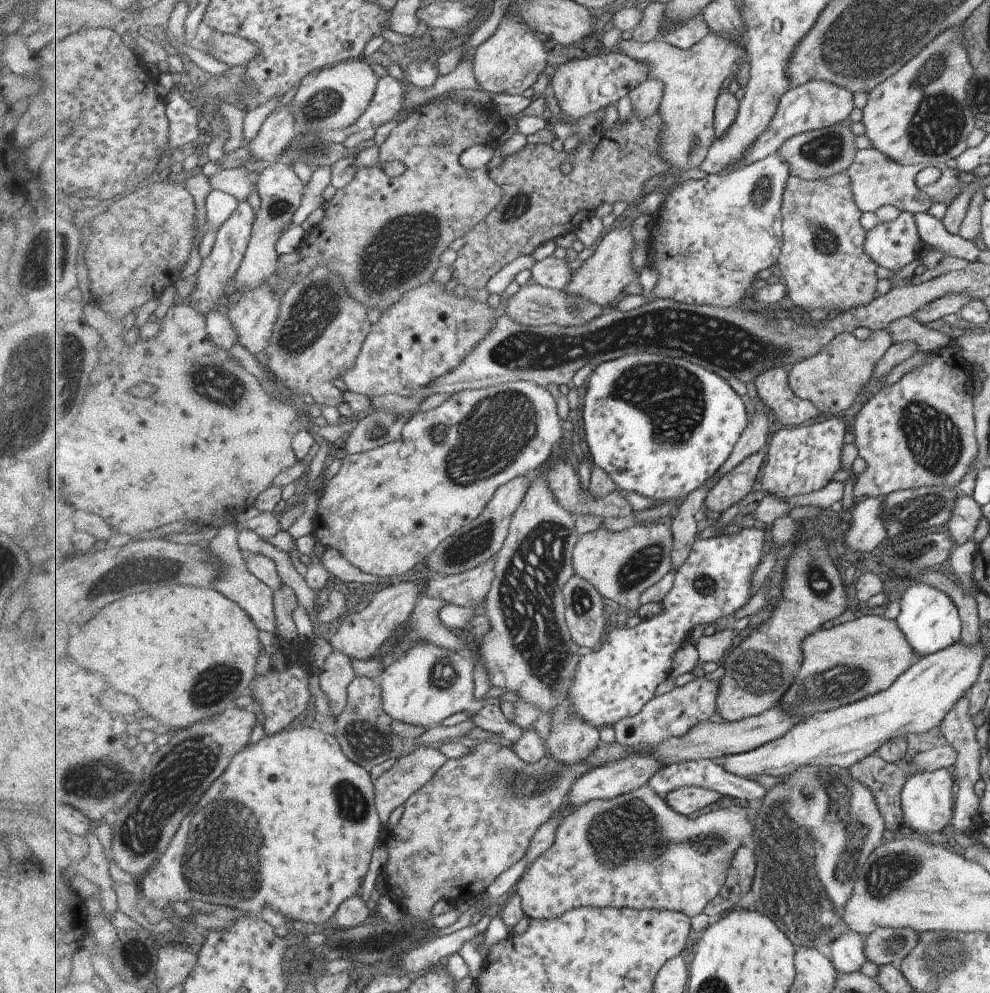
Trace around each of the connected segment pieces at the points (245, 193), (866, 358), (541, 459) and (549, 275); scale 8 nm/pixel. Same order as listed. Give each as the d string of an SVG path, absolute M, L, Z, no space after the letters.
M244 165L231 169L221 169L210 176L212 189L234 195L240 202L248 201L257 184L252 180L252 170Z
M888 329L873 332L865 341L856 339L852 333L839 334L819 353L795 366L790 375L791 385L800 398L812 401L819 411L838 416L853 406L862 388L873 378L874 365L890 345Z
M516 381L500 383L487 389L468 389L452 395L442 406L430 410L430 412L415 412L410 416L402 436L368 452L349 454L343 459L340 472L334 476L330 484L326 486L320 498L320 511L312 528L317 539L324 546L338 550L348 561L360 568L363 572L376 574L382 578L391 578L399 581L407 579L416 568L421 570L427 558L451 536L454 536L461 528L474 522L486 507L497 496L498 490L510 481L518 477L526 477L532 471L539 469L552 456L558 442L564 438L566 427L562 424L558 402L554 394L547 387L533 383L532 381Z
M548 257L534 265L531 274L539 285L553 289L564 290L573 279L578 263L568 263L565 259Z

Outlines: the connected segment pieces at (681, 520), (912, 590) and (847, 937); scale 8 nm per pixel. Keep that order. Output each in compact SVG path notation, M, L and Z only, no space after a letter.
M716 474L706 484L700 486L698 490L690 492L685 498L685 503L673 517L672 526L675 536L673 568L676 571L686 564L697 540L700 538L698 532L701 532L701 530L700 526L698 526L698 520L696 520L696 514L702 510L702 507L705 507L708 492L718 481Z
M912 585L902 595L899 604L900 613L895 618L895 623L914 654L920 657L919 660L960 642L962 621L956 603L945 592L930 585Z
M847 931L831 940L825 952L833 961L838 974L859 971L866 962L867 958L863 951L864 940L865 936L854 931Z

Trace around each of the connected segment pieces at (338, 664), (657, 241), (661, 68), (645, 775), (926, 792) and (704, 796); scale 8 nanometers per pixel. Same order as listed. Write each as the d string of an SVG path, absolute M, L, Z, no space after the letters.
M332 652L318 672L321 690L328 697L331 711L340 717L348 702L349 686L358 677L352 657Z
M779 151L732 173L690 179L676 187L669 194L663 213L651 227L649 254L653 254L659 272L659 283L655 288L657 298L730 308L752 297L760 272L781 260L786 234L783 204L789 178L793 175L791 166Z
M713 33L690 50L662 40L645 43L636 38L624 41L620 46L621 52L649 66L649 80L664 83L665 97L659 110L663 116L661 157L683 172L700 169L719 138L717 106L724 82L734 76L744 58L750 58L748 47L742 47L731 37Z
M635 753L632 757L628 756L622 761L601 766L590 773L586 773L584 777L576 782L571 790L567 807L572 810L594 801L614 800L623 794L635 791L636 788L648 785L650 779L663 768L661 761L649 753Z
M936 768L934 771L916 773L907 778L901 792L901 816L904 826L912 828L912 836L929 838L930 834L949 830L953 811L954 778L947 769Z
M684 787L672 791L668 796L670 806L674 807L681 815L694 816L696 812L716 804L723 794L712 789L702 787Z

